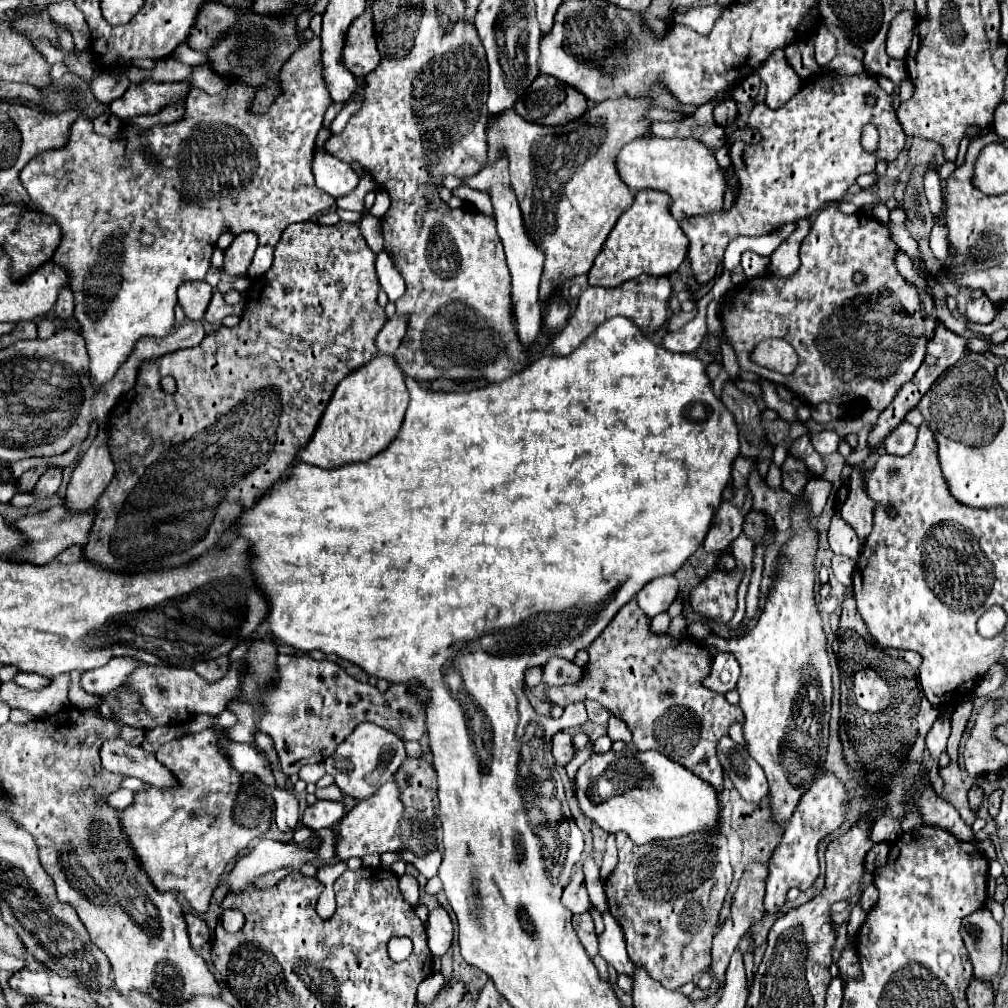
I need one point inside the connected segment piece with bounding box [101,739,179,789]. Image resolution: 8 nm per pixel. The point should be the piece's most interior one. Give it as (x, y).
(117, 756)

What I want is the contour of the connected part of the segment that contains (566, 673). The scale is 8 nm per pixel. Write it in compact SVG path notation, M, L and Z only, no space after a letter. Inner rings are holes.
M549 659L549 663L543 667L543 675L545 675L547 685L561 687L561 685L569 685L569 683L579 683L583 669L579 669L573 661Z

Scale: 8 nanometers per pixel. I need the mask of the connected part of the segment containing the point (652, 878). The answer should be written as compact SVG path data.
M715 831L715 833L695 833L695 835L687 835L687 837L677 837L677 839L665 839L663 843L645 843L645 845L637 845L633 843L625 833L615 833L617 837L617 849L619 849L619 863L615 867L615 871L605 879L605 895L607 895L607 905L609 905L609 911L615 919L619 919L619 925L625 933L625 941L627 941L627 953L631 957L633 963L643 963L647 967L647 971L653 975L653 979L657 979L663 987L667 989L679 989L683 987L685 983L693 981L695 975L699 975L701 971L705 971L709 965L711 965L711 939L713 935L717 933L717 915L719 915L719 909L723 907L723 901L725 901L725 895L729 891L727 883L731 883L731 877L733 877L733 869L731 869L731 863L729 863L729 853L727 853L727 839L721 831Z

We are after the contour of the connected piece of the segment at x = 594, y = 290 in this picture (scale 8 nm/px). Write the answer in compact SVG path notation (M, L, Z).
M641 275L637 279L625 281L619 287L587 287L581 297L575 313L571 315L567 327L549 343L551 351L555 355L569 355L573 353L601 323L605 323L611 317L627 317L631 319L643 333L657 331L665 319L667 319L667 301L671 295L671 283L667 277L651 277Z

